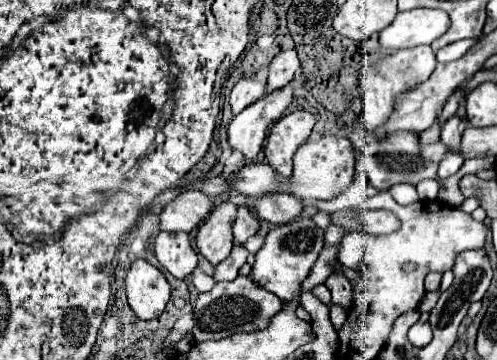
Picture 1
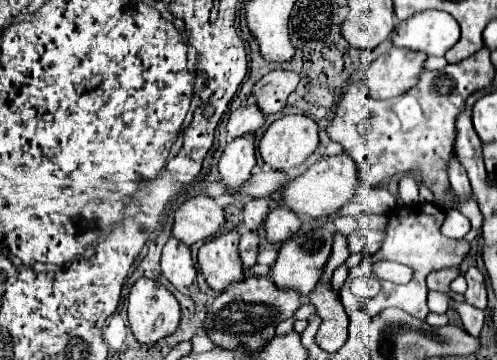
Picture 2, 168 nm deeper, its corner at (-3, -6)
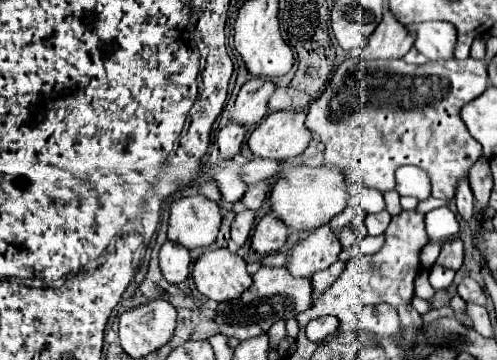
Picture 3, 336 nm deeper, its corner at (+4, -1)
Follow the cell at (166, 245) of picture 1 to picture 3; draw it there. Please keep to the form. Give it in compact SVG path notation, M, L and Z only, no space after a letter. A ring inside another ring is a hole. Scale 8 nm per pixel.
M165 242L159 250L159 266L169 284L181 284L189 276L189 250L177 242Z

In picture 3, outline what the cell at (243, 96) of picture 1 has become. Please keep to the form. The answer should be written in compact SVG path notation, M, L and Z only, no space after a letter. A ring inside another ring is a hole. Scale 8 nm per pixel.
M229 122L217 136L217 146L219 146L219 154L223 160L229 160L229 158L235 158L241 150L241 142L245 138L245 132L247 128L241 126L241 124L235 124L235 122Z

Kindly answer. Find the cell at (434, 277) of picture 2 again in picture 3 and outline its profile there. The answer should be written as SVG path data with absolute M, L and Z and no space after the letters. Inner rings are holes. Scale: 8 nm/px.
M459 238L447 240L441 246L441 254L437 258L437 264L447 266L447 268L453 268L453 270L459 270L461 268L461 262L463 262L463 242Z

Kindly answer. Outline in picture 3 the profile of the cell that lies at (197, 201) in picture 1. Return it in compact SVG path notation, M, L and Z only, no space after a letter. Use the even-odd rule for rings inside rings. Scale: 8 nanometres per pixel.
M197 194L189 198L179 198L171 204L169 216L169 240L185 248L209 246L215 242L221 226L219 206Z

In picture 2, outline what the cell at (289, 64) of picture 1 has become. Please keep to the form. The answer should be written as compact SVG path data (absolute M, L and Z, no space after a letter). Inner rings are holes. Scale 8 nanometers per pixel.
M274 69L268 75L264 75L254 85L254 95L258 101L258 107L264 111L264 115L272 115L284 109L288 95L298 87L298 73L286 71L286 69Z

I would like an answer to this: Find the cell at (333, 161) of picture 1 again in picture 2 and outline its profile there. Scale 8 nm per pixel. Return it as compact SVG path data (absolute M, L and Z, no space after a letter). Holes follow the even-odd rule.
M340 153L340 155L316 161L306 173L288 181L288 185L282 191L282 197L284 197L284 205L290 207L294 213L316 219L316 217L334 215L342 205L348 203L348 199L354 195L356 187L358 187L356 165L350 155Z

